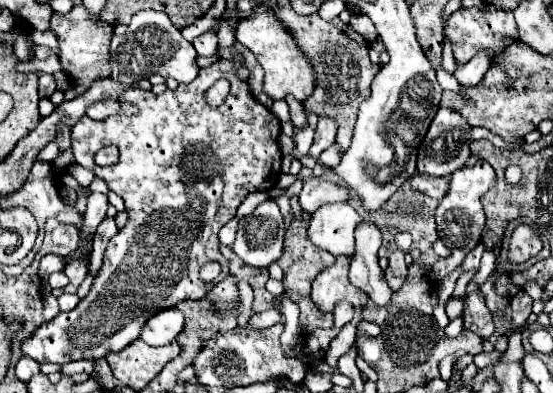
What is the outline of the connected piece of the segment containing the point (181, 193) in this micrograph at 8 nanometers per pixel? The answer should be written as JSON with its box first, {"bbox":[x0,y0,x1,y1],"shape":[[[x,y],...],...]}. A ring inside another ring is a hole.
{"bbox":[22,58,280,364],"shape":[[[242,58],[216,60],[208,68],[200,68],[200,74],[190,84],[180,84],[176,90],[166,90],[156,96],[140,88],[130,88],[122,94],[122,110],[106,120],[90,120],[84,116],[72,130],[72,150],[80,166],[94,166],[94,174],[108,182],[110,190],[116,192],[128,212],[126,226],[110,240],[106,248],[104,266],[98,272],[90,292],[72,312],[60,312],[54,320],[38,326],[28,338],[22,340],[22,356],[28,356],[40,364],[54,362],[66,364],[72,360],[98,360],[106,354],[118,352],[134,342],[148,318],[164,308],[174,308],[184,300],[202,300],[214,286],[214,282],[200,280],[200,268],[216,260],[222,266],[218,278],[228,276],[228,262],[220,254],[218,230],[236,216],[238,204],[250,192],[270,192],[280,172],[280,120],[262,106],[248,90],[248,84],[236,78],[236,70],[242,66]],[[218,80],[230,80],[232,88],[228,98],[220,106],[210,106],[204,98],[208,88]],[[114,144],[120,148],[120,160],[116,166],[100,168],[94,164],[94,154],[102,146]]]}

